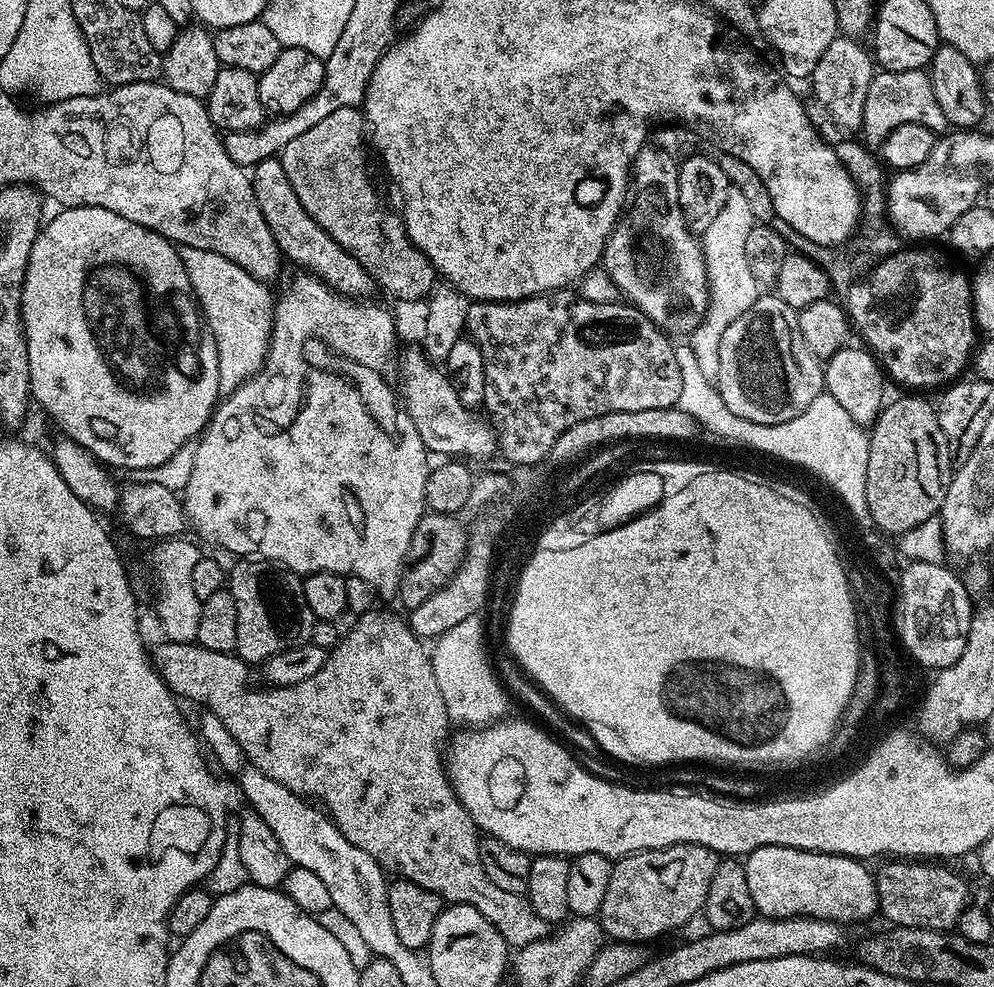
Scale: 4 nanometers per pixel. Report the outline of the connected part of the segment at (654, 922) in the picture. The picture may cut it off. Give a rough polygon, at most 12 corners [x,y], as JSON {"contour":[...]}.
{"contour":[[647,848],[612,865],[605,937],[651,942],[703,909],[717,853]]}

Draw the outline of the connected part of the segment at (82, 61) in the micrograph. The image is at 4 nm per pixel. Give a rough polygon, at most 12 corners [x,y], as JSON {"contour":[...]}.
{"contour":[[76,17],[22,26],[5,56],[44,100],[97,96],[104,83]]}

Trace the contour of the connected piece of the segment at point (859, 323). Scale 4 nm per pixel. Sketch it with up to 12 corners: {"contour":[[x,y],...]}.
{"contour":[[904,246],[846,293],[851,327],[908,390],[977,350],[972,282]]}

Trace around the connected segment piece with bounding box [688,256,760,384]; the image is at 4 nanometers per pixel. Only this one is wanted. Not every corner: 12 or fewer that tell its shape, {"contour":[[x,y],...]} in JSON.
{"contour":[[704,256],[708,306],[688,343],[714,384],[725,326],[760,295],[746,256]]}

